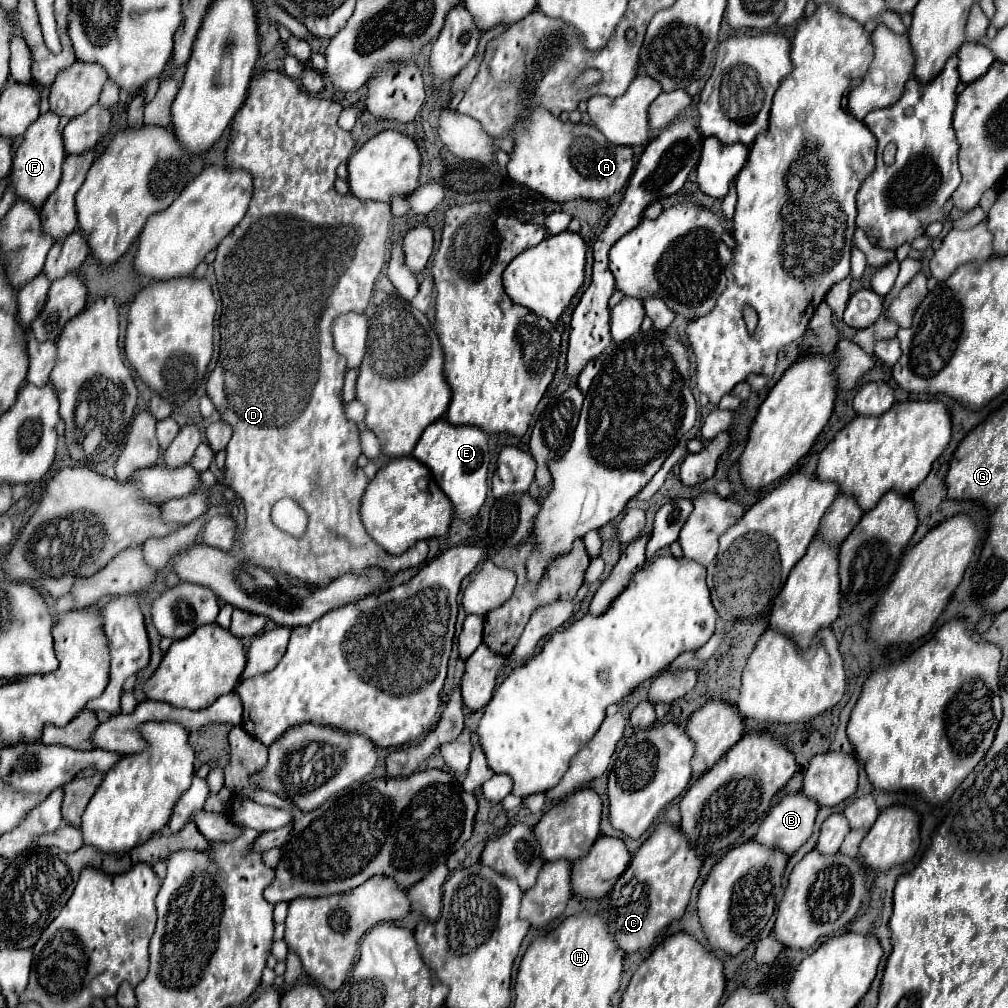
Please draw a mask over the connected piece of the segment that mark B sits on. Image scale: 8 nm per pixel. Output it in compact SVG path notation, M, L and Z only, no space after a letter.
M802 792L788 794L772 806L754 838L764 846L780 848L792 856L812 836L816 812L816 800L810 800Z

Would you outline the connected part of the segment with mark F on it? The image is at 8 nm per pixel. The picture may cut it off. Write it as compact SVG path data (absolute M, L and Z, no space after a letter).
M52 112L38 116L38 120L26 130L26 134L14 154L10 180L14 182L16 196L34 204L36 208L40 208L46 202L46 198L56 190L56 186L60 182L66 150L62 144L62 132L58 130L58 122L60 122L60 118Z

